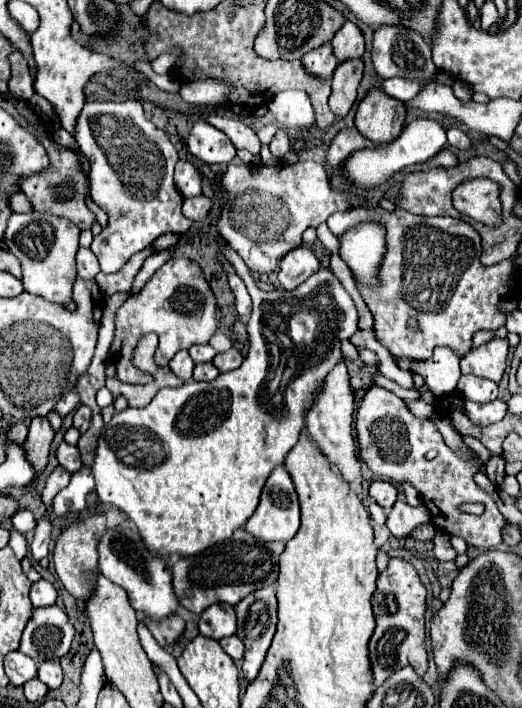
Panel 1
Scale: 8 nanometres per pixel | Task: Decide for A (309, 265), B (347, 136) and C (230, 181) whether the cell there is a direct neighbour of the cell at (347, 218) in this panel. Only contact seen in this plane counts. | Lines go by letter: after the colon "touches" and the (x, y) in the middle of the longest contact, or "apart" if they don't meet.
A: apart
B: apart
C: touches (342, 211)

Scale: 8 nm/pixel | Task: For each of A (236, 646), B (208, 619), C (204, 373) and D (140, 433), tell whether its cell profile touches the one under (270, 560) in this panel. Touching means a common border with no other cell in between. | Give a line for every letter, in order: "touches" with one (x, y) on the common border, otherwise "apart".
A: apart
B: touches (216, 603)
C: apart
D: touches (211, 545)

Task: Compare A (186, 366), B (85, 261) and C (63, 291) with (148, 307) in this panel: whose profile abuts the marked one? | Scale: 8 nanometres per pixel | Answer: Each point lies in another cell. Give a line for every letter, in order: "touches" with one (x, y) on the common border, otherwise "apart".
A: touches (175, 354)
B: apart
C: apart

